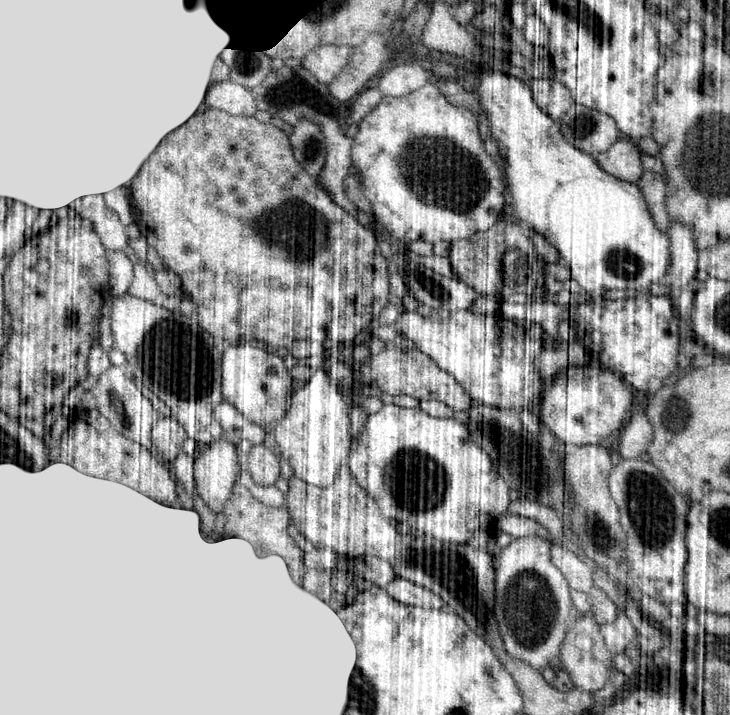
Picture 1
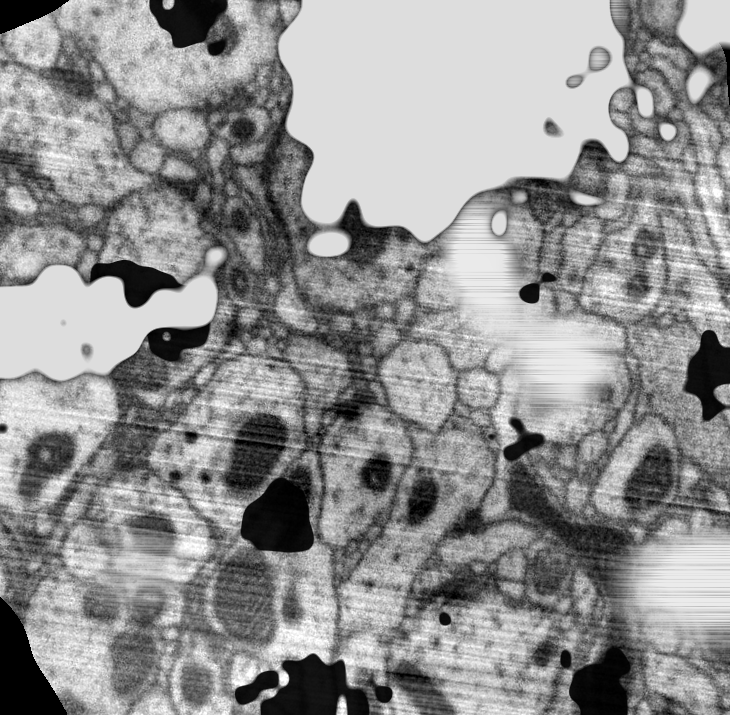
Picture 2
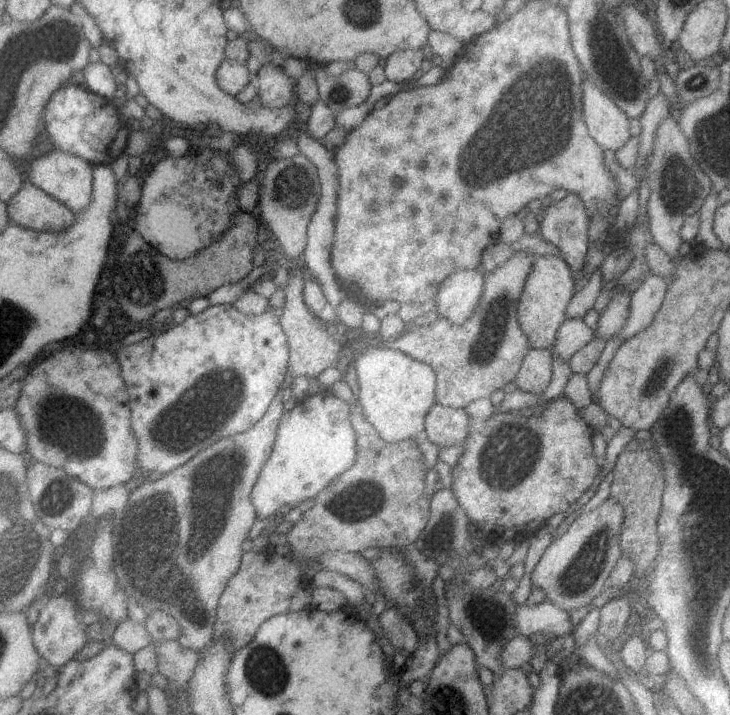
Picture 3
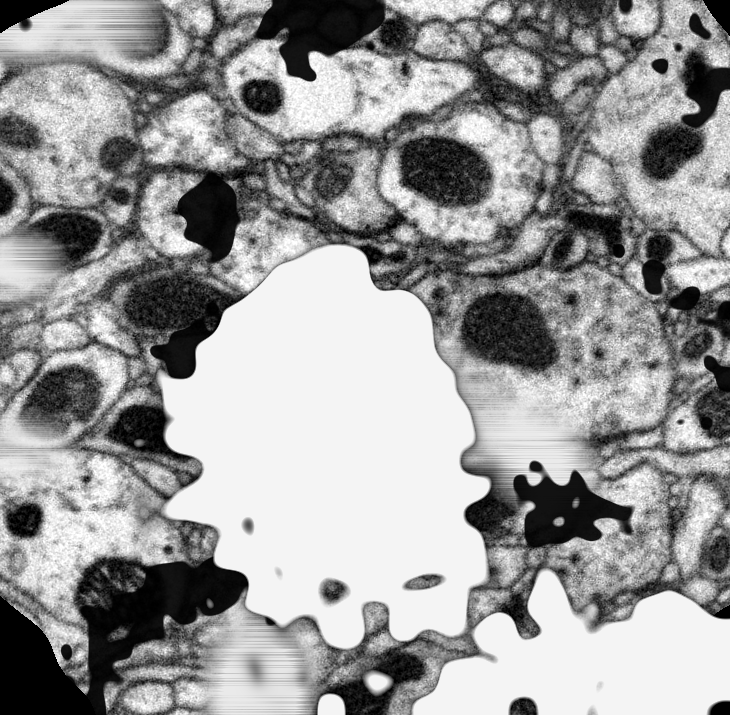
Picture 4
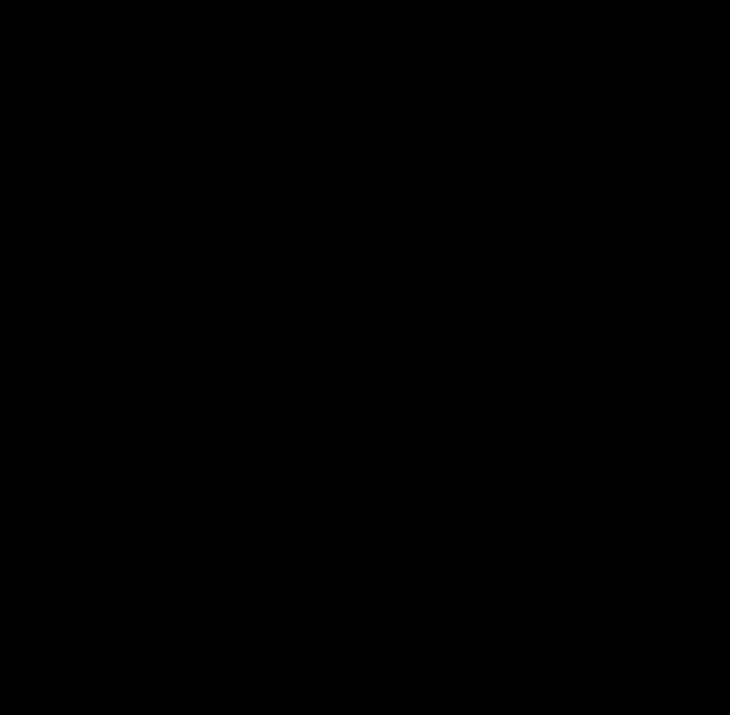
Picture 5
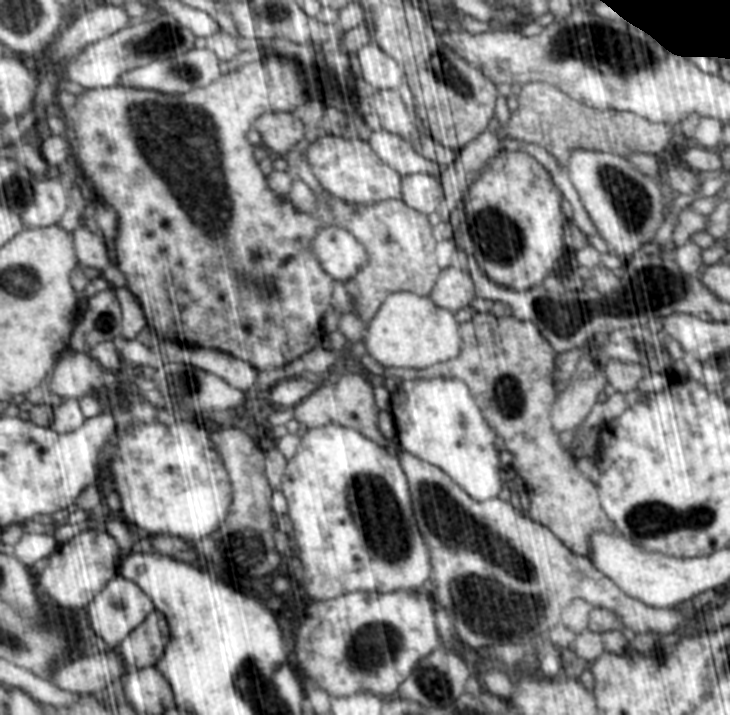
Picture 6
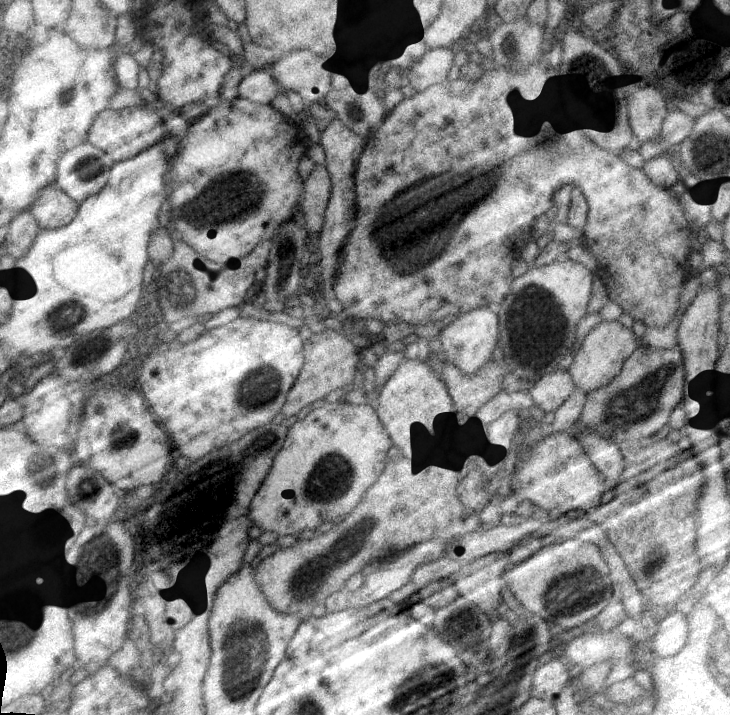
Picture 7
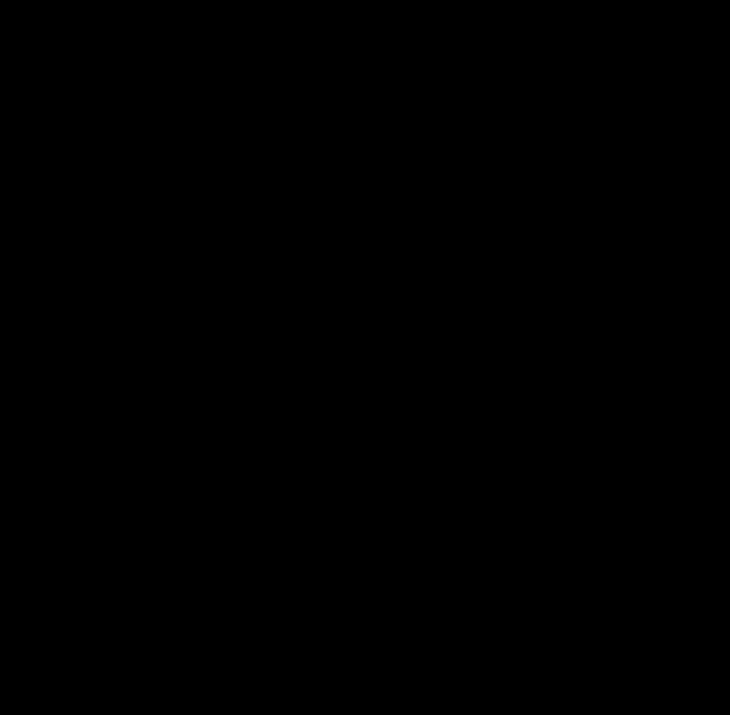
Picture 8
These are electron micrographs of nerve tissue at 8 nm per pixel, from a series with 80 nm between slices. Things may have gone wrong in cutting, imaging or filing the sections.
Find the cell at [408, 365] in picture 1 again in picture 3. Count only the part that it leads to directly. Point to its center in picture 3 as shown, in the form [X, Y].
[313, 350]

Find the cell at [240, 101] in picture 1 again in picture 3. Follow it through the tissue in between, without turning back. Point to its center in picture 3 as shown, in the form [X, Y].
[400, 67]

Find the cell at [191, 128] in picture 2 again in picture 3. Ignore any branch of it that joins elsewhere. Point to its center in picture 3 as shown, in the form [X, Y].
[276, 87]

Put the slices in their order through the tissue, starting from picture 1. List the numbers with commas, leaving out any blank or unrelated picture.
1, 4, 7, 2, 6, 3

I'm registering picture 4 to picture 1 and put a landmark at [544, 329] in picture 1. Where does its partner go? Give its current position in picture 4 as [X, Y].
[269, 203]

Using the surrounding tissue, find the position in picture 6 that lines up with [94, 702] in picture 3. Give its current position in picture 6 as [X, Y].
[639, 700]

